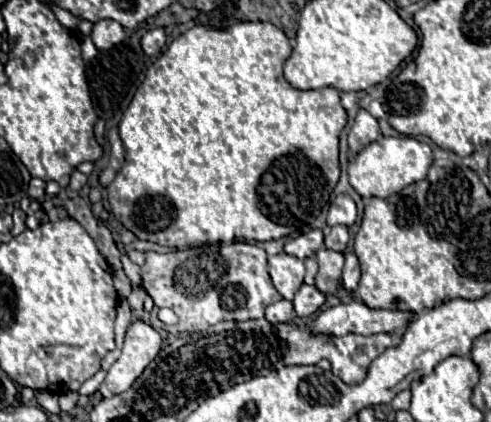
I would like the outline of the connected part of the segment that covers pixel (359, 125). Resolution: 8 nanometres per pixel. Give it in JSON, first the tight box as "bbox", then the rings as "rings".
{"bbox":[348,109,380,153],"rings":[[[360,109],[358,115],[356,115],[356,121],[354,121],[354,125],[352,125],[350,133],[348,133],[350,151],[358,153],[366,143],[376,141],[378,135],[380,135],[378,121],[366,109]]]}

